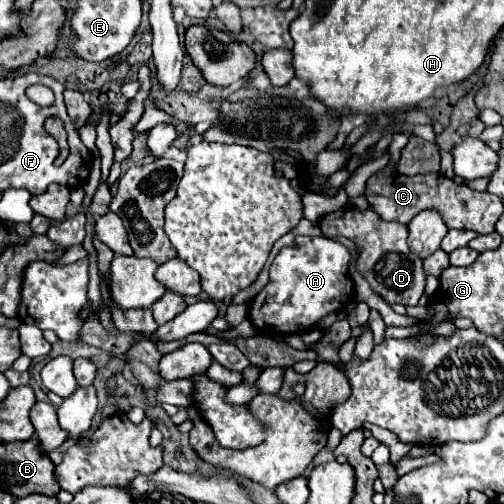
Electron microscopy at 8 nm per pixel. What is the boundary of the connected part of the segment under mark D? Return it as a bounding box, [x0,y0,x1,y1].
[318,206,426,306]

